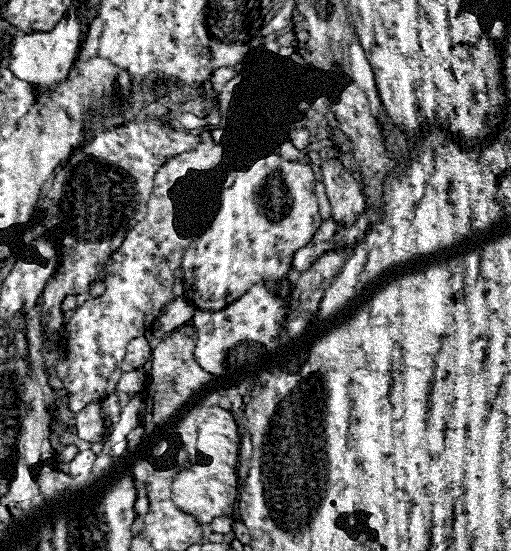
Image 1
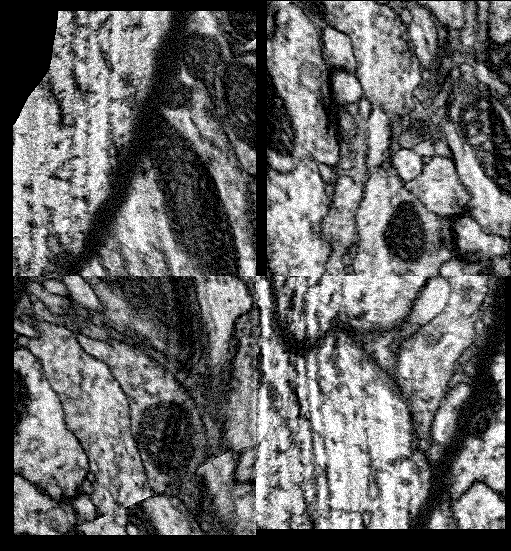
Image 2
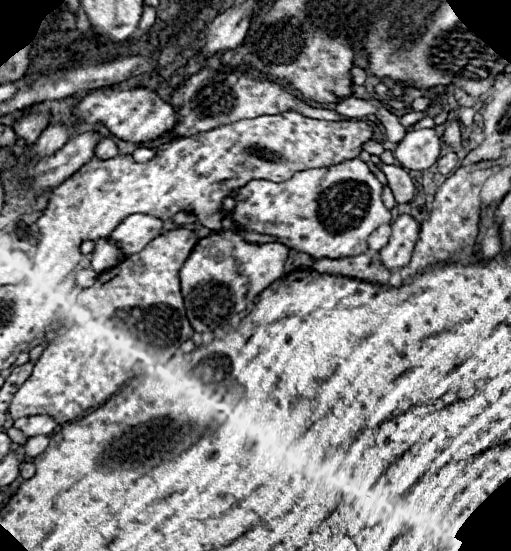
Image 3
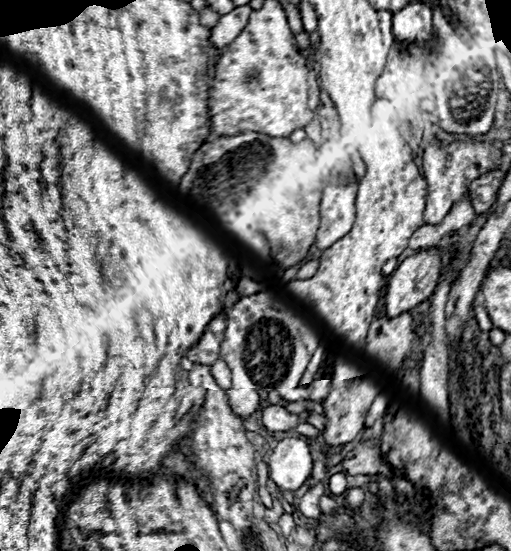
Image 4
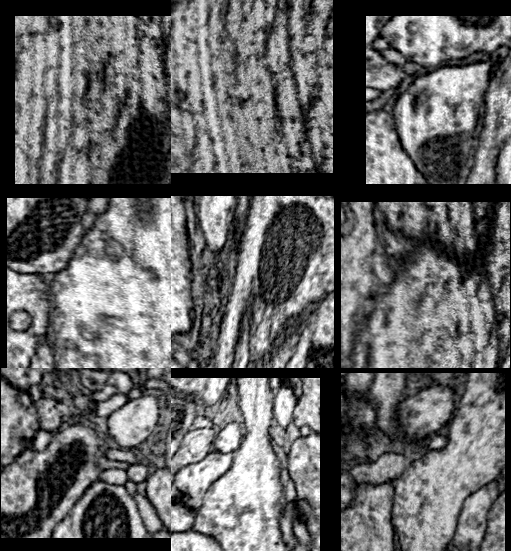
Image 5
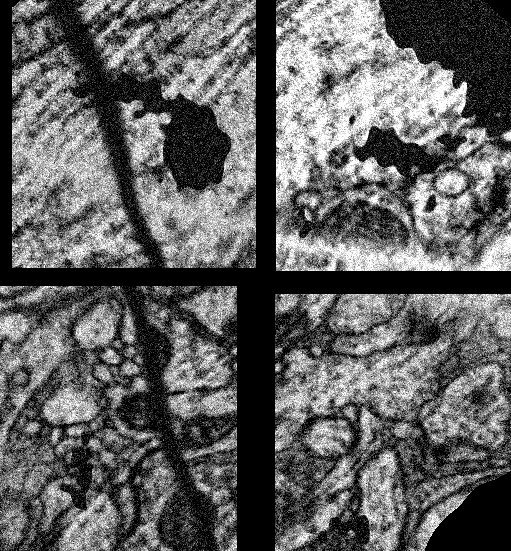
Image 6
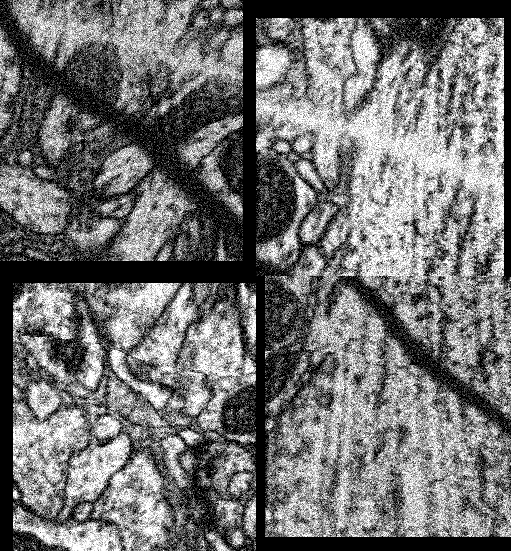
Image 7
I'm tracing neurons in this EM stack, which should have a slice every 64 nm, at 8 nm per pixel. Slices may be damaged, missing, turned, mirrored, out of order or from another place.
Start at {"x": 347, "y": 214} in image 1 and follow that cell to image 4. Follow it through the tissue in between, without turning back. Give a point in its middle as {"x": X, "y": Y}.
{"x": 244, "y": 400}

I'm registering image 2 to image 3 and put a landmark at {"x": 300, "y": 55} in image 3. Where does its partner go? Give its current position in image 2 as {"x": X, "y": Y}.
{"x": 139, "y": 310}

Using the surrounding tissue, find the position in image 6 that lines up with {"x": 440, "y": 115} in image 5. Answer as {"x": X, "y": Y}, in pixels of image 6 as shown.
{"x": 289, "y": 300}

